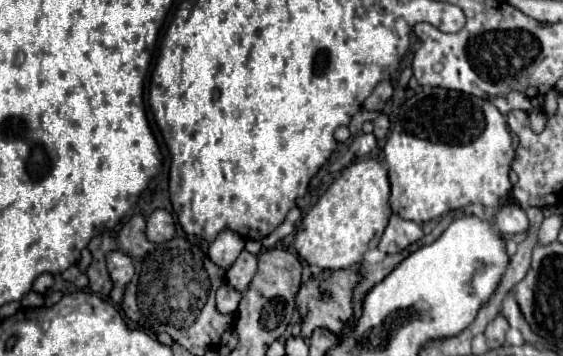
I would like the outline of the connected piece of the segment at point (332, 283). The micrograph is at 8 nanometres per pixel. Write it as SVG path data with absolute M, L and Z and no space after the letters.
M358 269L354 271L326 271L324 277L312 277L308 279L296 297L296 305L298 311L302 315L302 337L310 337L310 333L318 327L324 327L332 333L342 333L342 329L346 327L346 321L352 319L352 289L354 285L360 281L360 273Z

